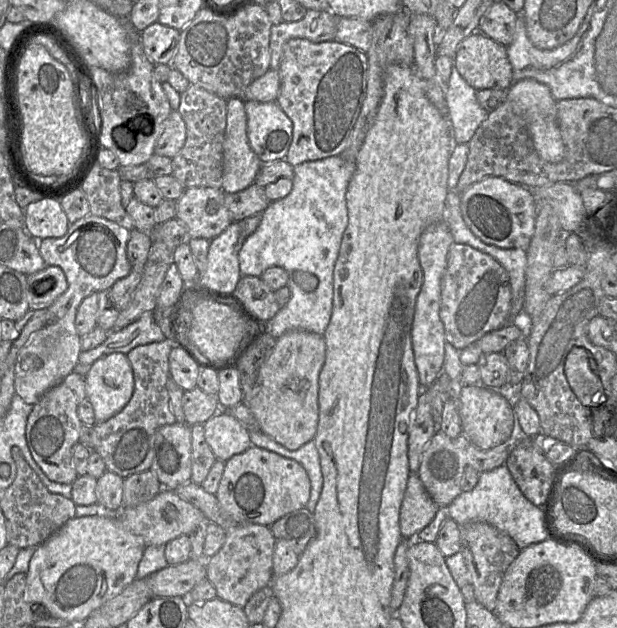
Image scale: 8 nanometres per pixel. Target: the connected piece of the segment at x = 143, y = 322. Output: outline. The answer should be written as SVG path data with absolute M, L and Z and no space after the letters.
M145 311L140 317L118 331L109 331L103 343L94 349L81 351L78 363L92 365L97 359L110 353L127 355L133 348L165 340L160 327L156 324L153 311Z

